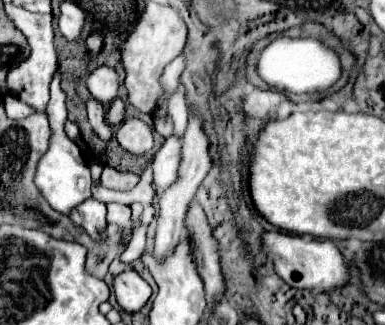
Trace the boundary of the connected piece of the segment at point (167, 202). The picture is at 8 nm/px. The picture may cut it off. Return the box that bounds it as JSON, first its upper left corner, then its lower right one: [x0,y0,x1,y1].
[153,114,211,260]

